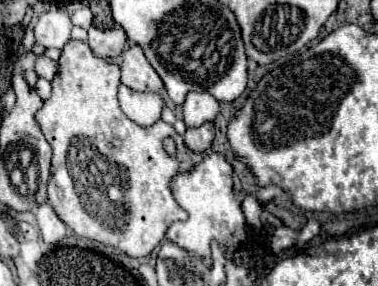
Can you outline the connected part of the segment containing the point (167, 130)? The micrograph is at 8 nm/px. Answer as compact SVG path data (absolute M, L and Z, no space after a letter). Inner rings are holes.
M70 39L62 47L62 55L56 63L58 73L52 81L52 93L44 101L44 107L36 113L36 123L42 129L46 141L52 145L54 153L52 175L48 181L48 199L58 217L74 233L78 233L78 237L110 245L128 257L146 257L164 239L166 229L174 221L186 219L186 211L170 193L170 177L182 169L190 169L190 149L186 149L182 135L178 135L172 125L156 121L152 127L140 127L122 113L116 97L120 85L120 67L112 61L96 57L86 41ZM166 137L174 137L176 155L168 155L164 151Z

